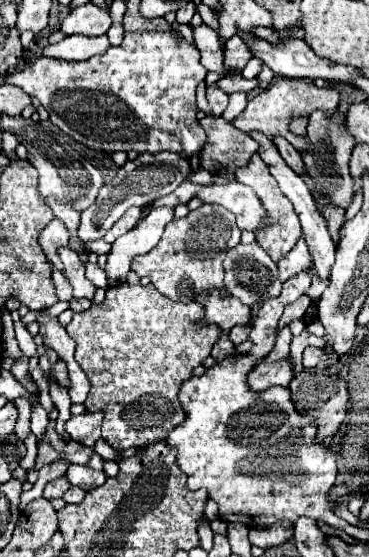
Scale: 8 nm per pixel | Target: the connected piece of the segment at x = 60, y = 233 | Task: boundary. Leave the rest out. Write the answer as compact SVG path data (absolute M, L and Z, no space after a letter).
M53 219L53 221L47 225L47 229L43 229L43 233L41 233L41 237L39 237L39 243L41 243L41 247L43 247L45 255L47 255L47 259L49 259L57 269L63 269L61 259L59 259L59 255L57 255L57 249L59 249L59 247L65 247L65 245L69 243L69 233L67 233L63 221Z

